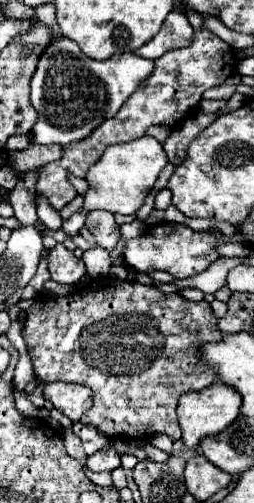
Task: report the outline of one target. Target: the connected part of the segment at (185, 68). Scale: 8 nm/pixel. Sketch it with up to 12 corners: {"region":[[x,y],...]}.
{"region":[[208,29],[156,59],[114,119],[40,169],[38,193],[60,211],[104,149],[178,127],[202,93],[234,73]]}

